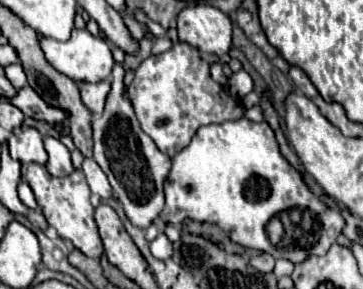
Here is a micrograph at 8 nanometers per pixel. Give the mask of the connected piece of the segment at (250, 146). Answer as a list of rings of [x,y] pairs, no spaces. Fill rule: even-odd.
[[[245,117],[201,127],[191,143],[173,157],[173,167],[165,181],[165,209],[159,215],[159,223],[181,225],[185,217],[215,223],[231,241],[269,253],[275,259],[289,259],[291,263],[303,263],[311,255],[325,255],[345,227],[343,215],[319,201],[305,185],[301,173],[283,157],[271,125],[267,121],[253,123]],[[291,207],[309,207],[321,219],[321,243],[317,247],[309,247],[309,251],[277,251],[265,239],[267,221]]]

